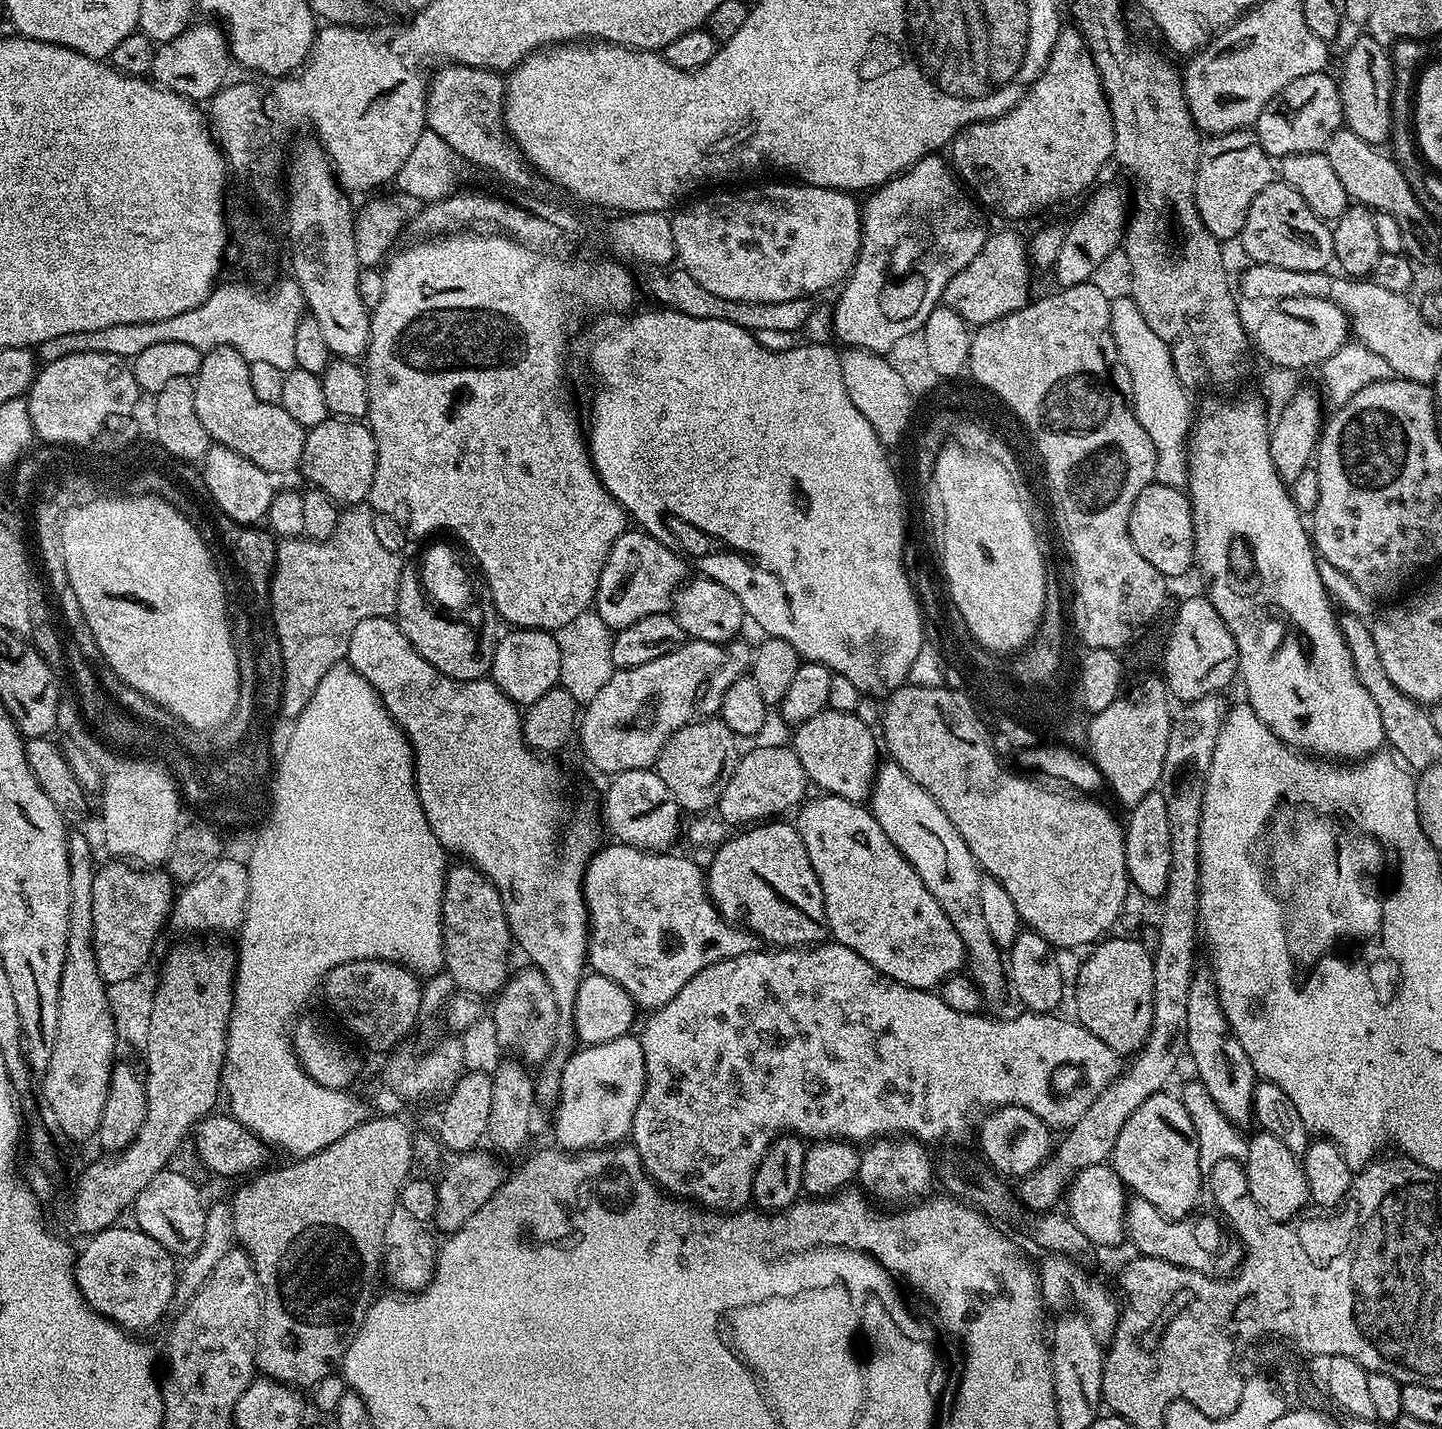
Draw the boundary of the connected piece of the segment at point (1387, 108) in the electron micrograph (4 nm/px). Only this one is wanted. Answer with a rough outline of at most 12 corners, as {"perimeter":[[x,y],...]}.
{"perimeter":[[1365,34],[1343,56],[1344,124],[1383,145],[1392,124],[1392,58]]}

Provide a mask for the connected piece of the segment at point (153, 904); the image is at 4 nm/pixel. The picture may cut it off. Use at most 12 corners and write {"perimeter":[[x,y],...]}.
{"perimeter":[[101,863],[94,958],[105,985],[145,971],[174,903],[167,871]]}

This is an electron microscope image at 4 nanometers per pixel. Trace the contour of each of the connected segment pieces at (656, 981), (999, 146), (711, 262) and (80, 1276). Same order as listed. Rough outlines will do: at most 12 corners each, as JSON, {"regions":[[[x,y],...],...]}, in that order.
{"regions":[[[687,855],[589,859],[587,967],[637,1009],[759,952]],[[1060,31],[1005,116],[951,167],[1020,220],[1097,183],[1112,111],[1088,43]],[[760,184],[671,217],[718,298],[812,298],[859,256],[850,192]],[[135,1226],[97,1232],[76,1281],[144,1334],[176,1300],[178,1260]]]}

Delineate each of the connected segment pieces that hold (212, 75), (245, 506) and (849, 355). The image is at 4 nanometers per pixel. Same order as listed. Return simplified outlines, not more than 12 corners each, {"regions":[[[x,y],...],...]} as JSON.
{"regions":[[[193,23],[159,45],[150,76],[188,100],[225,87],[228,37]],[[213,443],[202,461],[211,502],[241,526],[267,517],[273,477]],[[879,352],[840,356],[846,394],[886,446],[903,441],[914,397]]]}

